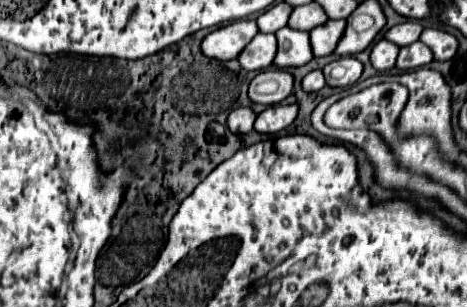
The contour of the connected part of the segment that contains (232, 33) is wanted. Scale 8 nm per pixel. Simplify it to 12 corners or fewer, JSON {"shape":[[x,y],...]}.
{"shape":[[254,19],[214,29],[200,43],[202,55],[236,59],[254,39]]}

